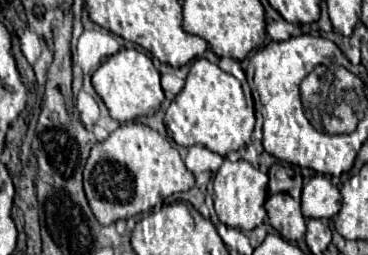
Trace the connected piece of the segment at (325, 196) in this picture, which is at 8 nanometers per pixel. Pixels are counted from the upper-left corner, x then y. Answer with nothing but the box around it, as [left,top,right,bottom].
[301,176,341,218]

